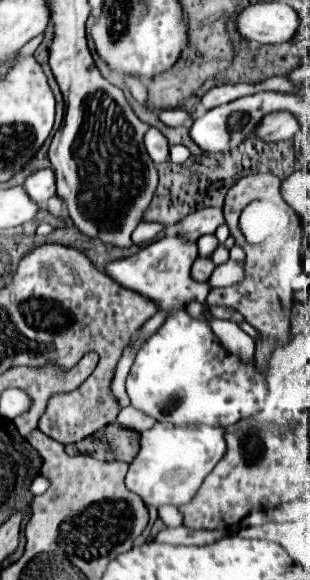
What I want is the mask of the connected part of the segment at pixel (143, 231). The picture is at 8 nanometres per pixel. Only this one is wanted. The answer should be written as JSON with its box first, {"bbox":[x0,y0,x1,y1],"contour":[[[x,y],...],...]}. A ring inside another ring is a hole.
{"bbox":[132,222,164,244],"contour":[[[140,222],[132,234],[132,242],[134,244],[144,244],[144,242],[152,242],[158,232],[162,230],[164,226],[162,224],[156,224],[156,222]]]}

